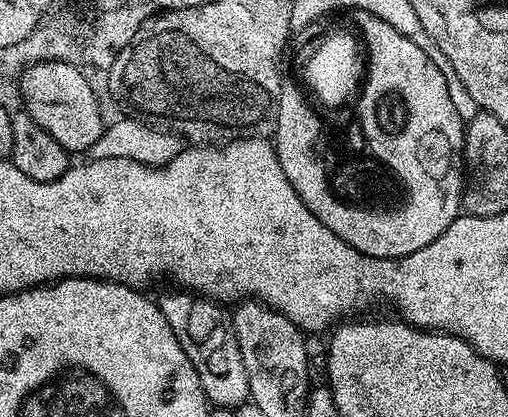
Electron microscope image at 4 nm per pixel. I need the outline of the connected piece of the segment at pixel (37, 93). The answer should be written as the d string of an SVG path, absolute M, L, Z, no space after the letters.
M53 60L51 62L34 62L29 64L19 75L20 94L24 97L23 109L62 148L69 152L87 152L102 136L106 125L106 117L100 111L100 102L88 83L88 78L76 67L72 60Z

